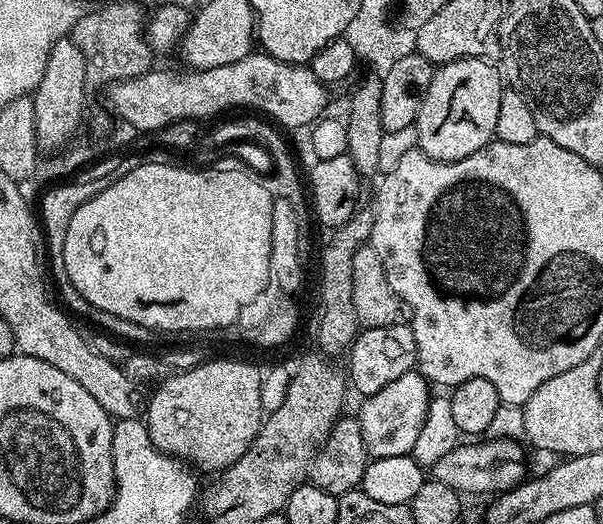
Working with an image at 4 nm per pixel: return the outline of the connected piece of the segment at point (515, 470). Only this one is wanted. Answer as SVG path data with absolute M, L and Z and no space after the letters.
M493 437L492 442L480 443L480 440L468 440L454 448L438 464L430 467L433 479L442 484L450 484L450 488L460 491L461 495L488 494L511 490L513 486L525 481L524 474L524 450L516 440Z

